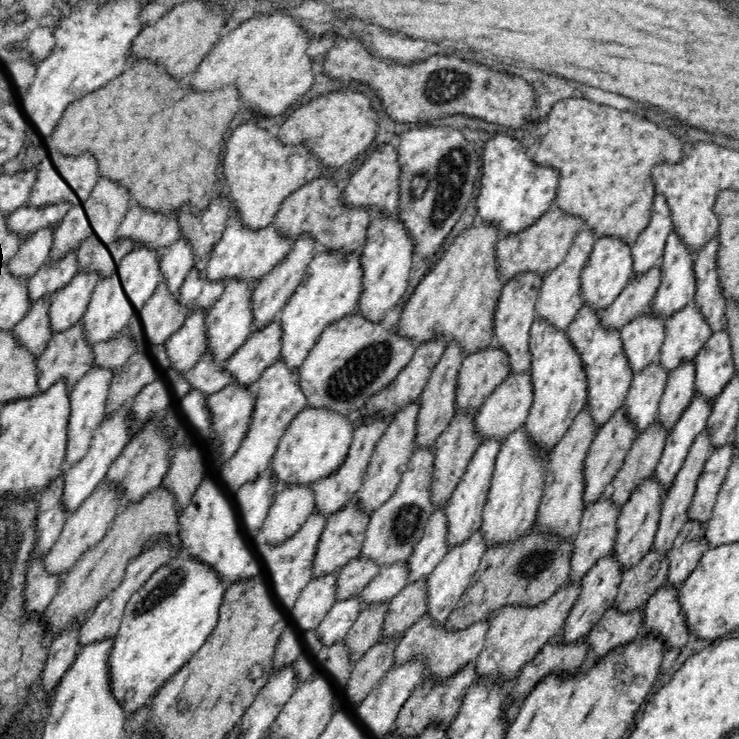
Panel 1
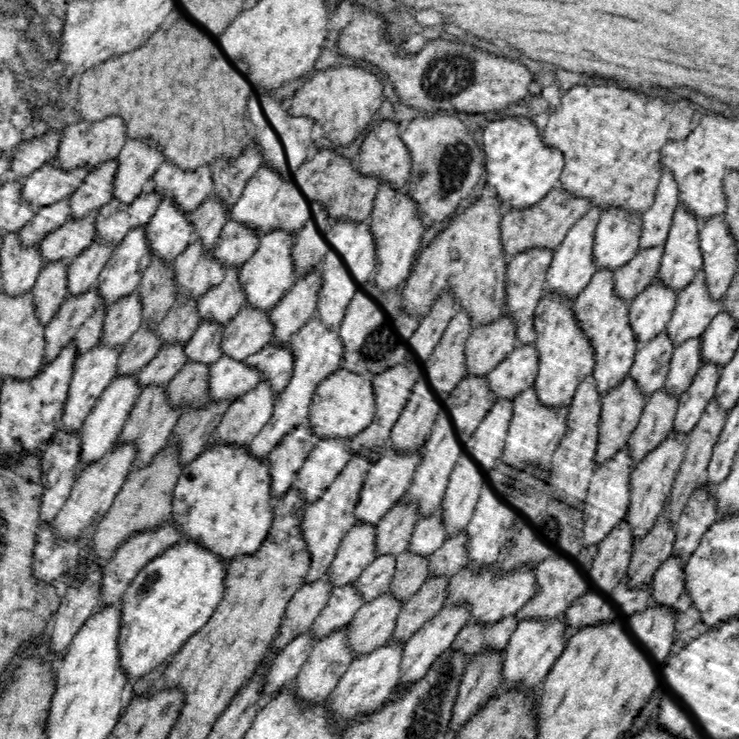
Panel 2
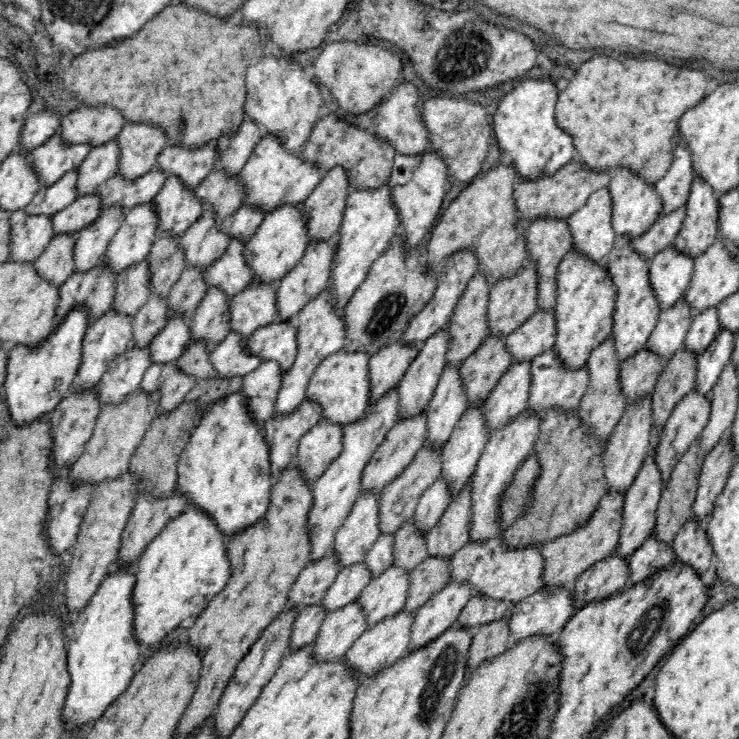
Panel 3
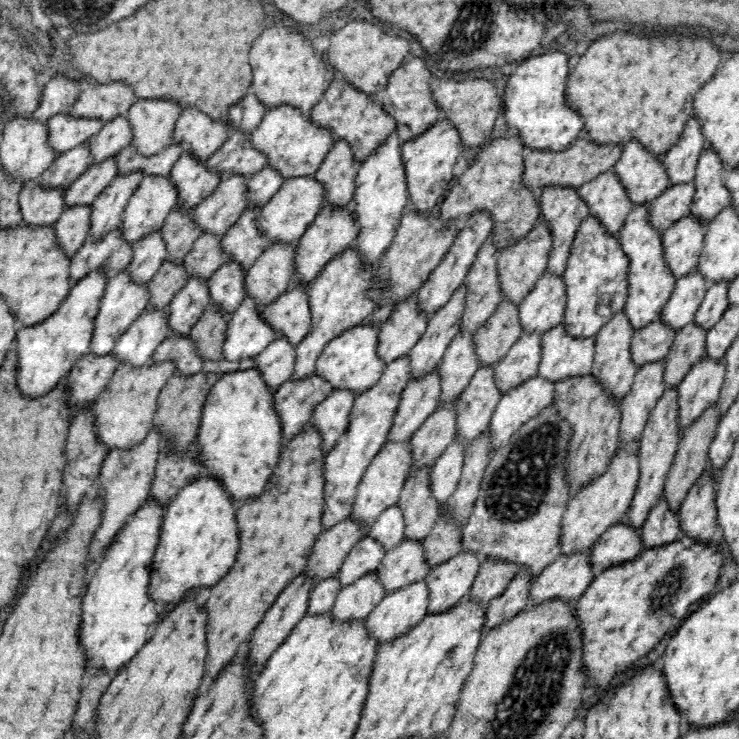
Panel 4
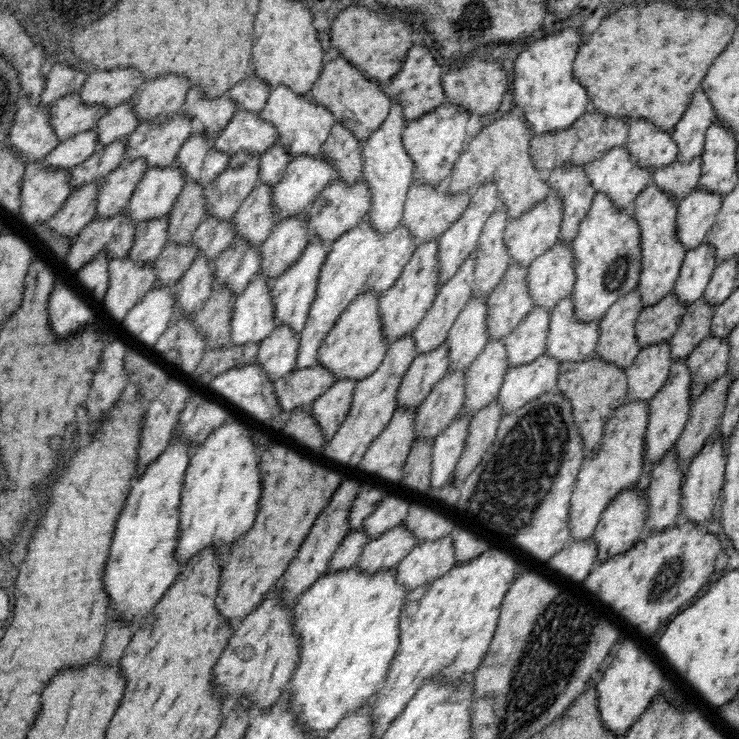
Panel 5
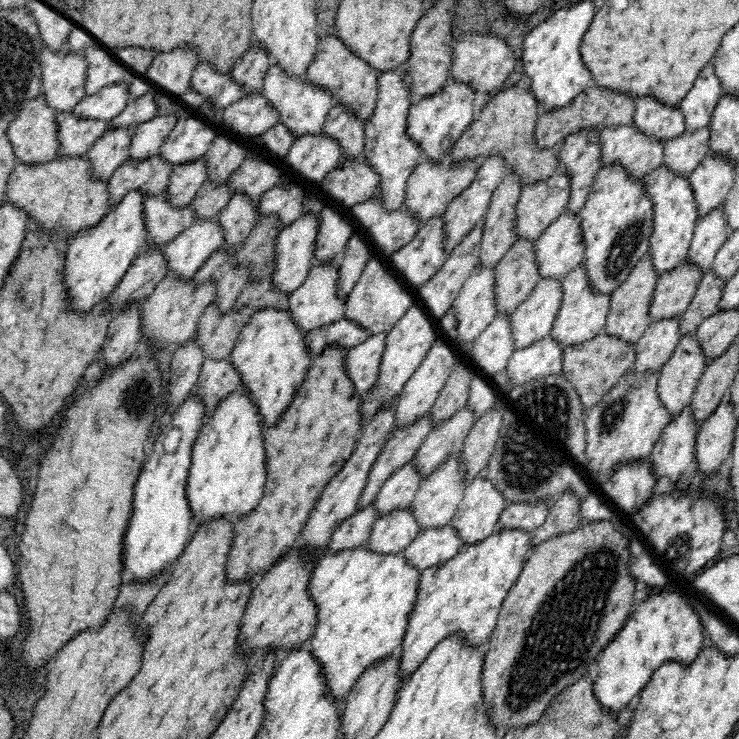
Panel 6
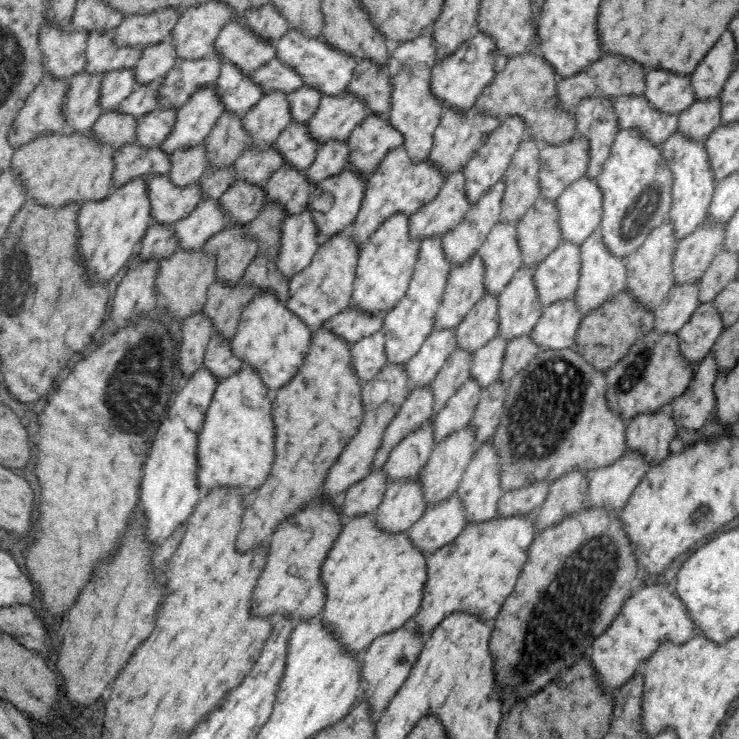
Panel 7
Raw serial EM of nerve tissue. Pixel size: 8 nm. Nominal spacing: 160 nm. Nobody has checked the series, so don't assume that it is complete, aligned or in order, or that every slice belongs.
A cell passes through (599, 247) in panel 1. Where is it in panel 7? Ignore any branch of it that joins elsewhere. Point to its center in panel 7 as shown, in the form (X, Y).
(670, 94)

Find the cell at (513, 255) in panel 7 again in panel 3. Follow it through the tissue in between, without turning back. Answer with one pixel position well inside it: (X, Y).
(448, 404)

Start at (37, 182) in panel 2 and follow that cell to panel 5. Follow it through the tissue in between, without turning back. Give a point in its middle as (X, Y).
(68, 116)

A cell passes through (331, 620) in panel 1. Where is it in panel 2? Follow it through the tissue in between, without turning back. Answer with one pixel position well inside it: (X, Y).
(375, 581)

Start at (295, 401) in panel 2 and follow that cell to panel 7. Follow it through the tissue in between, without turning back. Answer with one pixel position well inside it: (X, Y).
(399, 187)

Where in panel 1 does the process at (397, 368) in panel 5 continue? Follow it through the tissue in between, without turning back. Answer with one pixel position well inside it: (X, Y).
(288, 565)

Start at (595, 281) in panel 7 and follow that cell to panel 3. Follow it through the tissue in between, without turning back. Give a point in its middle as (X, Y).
(553, 388)

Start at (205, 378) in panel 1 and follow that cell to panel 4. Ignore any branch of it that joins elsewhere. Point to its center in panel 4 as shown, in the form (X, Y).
(273, 274)

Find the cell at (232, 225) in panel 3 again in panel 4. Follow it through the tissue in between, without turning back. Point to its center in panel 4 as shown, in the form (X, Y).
(267, 182)

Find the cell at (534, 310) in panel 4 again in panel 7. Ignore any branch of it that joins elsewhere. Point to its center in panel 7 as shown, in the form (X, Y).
(579, 208)

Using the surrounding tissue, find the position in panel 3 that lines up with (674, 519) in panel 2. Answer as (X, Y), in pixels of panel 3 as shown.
(683, 513)

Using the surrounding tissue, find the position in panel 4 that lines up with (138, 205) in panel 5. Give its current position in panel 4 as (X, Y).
(148, 190)

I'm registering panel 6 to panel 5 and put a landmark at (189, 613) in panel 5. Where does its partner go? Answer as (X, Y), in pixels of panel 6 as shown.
(186, 617)

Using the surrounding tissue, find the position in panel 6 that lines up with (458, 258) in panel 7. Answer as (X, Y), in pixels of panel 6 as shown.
(446, 272)

